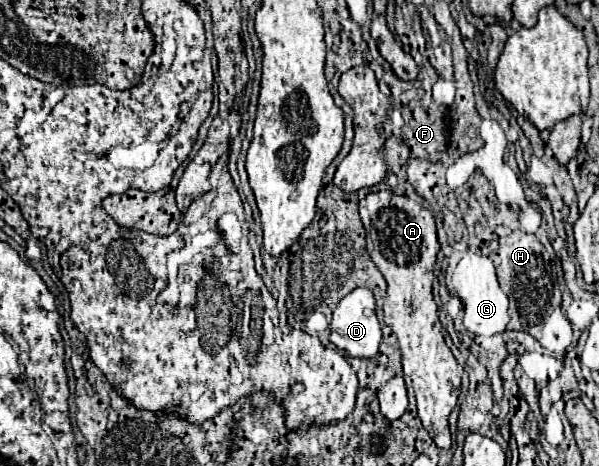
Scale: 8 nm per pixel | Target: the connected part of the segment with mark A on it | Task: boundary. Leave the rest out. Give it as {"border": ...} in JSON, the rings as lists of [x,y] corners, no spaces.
{"border":[[[391,191],[367,193],[367,197],[359,201],[359,213],[367,231],[367,253],[387,281],[387,297],[383,305],[385,323],[397,335],[403,373],[413,381],[419,417],[435,445],[449,449],[451,433],[447,419],[457,405],[463,367],[445,345],[437,305],[431,295],[431,283],[435,277],[433,265],[439,251],[433,213],[417,201],[405,195],[393,195]]]}

